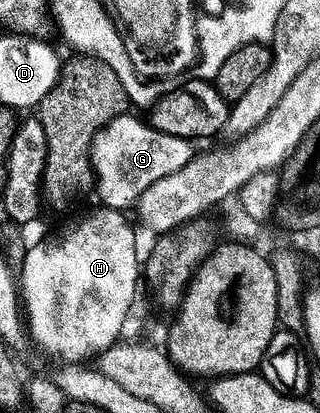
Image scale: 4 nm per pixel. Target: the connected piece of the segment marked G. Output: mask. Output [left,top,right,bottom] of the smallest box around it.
[93,113,196,212]

